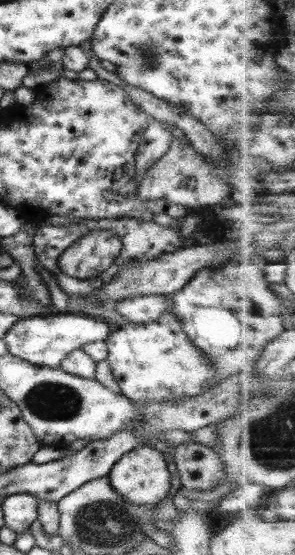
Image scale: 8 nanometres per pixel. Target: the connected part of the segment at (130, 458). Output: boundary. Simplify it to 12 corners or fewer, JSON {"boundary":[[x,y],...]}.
{"boundary":[[152,445],[124,453],[107,473],[132,505],[155,506],[172,491],[169,458]]}

